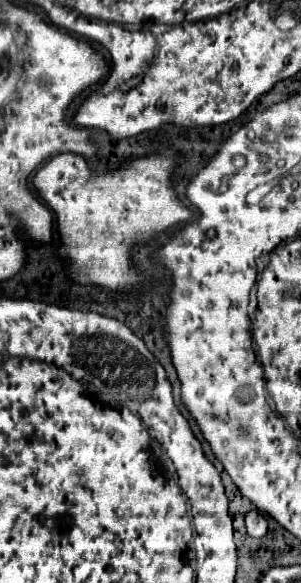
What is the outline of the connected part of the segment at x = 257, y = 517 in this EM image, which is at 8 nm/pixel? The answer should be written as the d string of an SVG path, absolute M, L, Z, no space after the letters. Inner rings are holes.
M258 509L250 511L250 513L246 515L246 529L248 529L248 535L250 535L250 537L260 539L260 537L268 531L266 515L264 515L262 511L258 511Z

